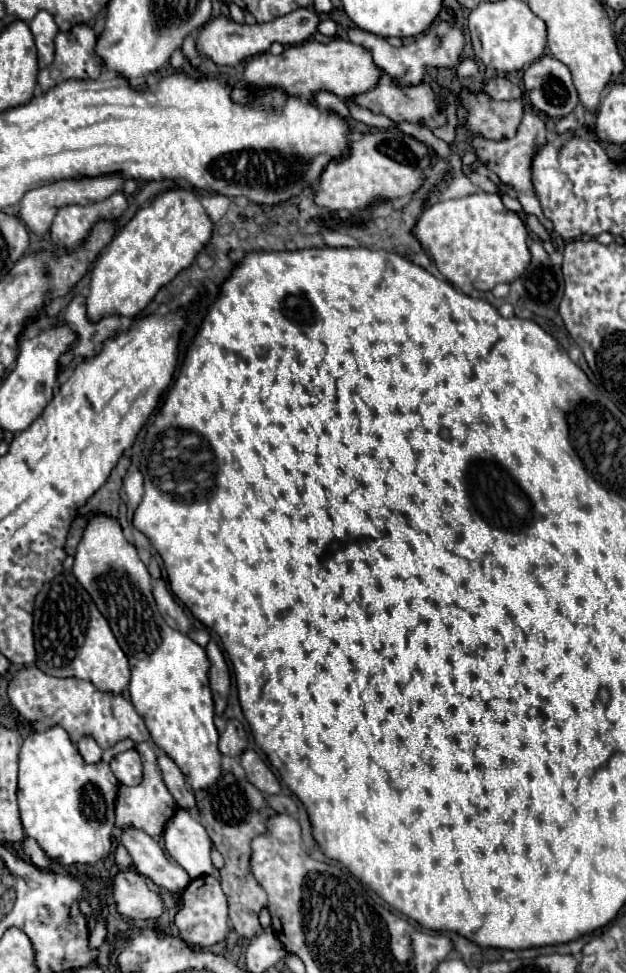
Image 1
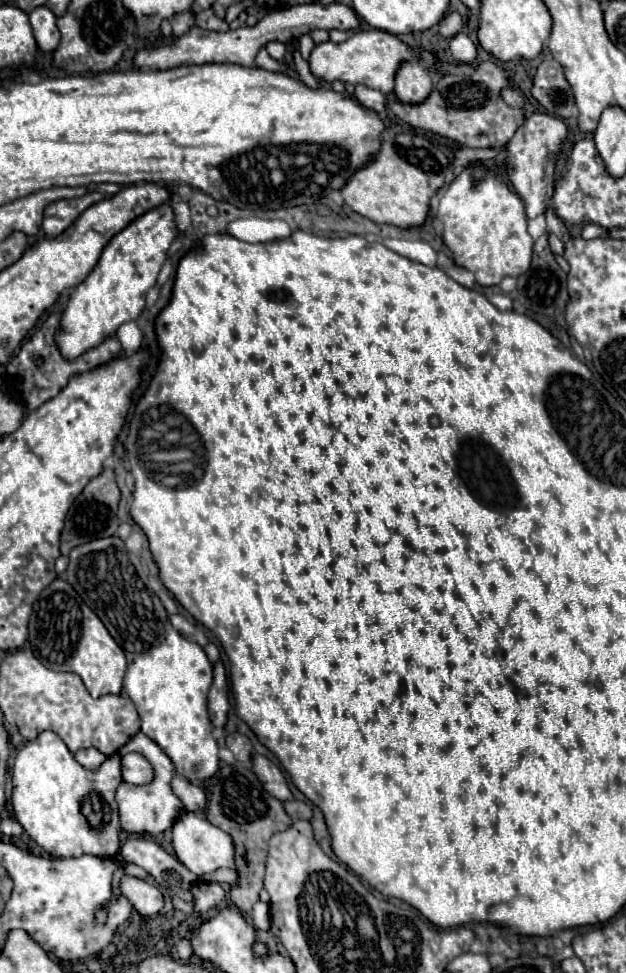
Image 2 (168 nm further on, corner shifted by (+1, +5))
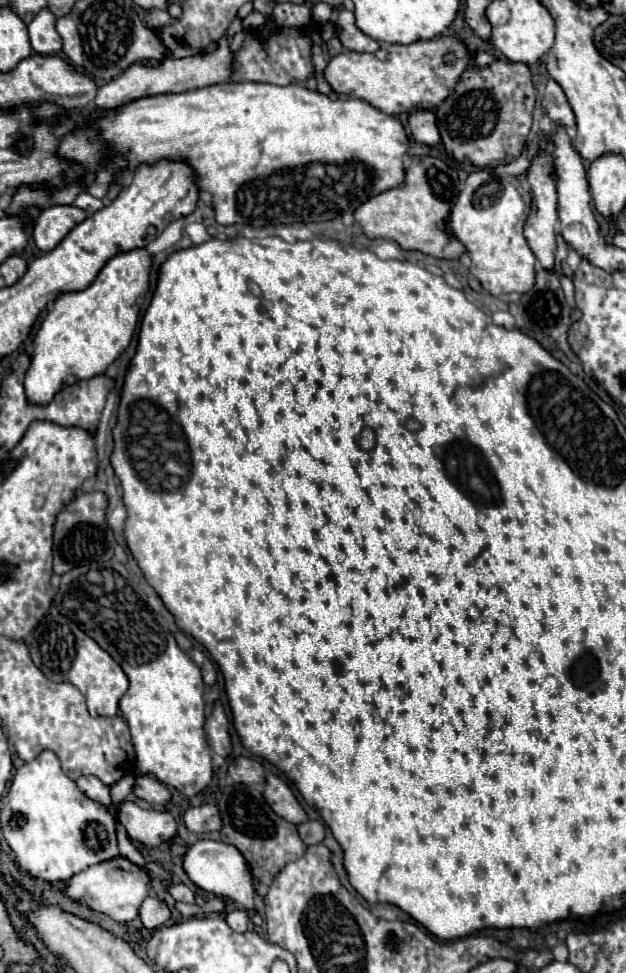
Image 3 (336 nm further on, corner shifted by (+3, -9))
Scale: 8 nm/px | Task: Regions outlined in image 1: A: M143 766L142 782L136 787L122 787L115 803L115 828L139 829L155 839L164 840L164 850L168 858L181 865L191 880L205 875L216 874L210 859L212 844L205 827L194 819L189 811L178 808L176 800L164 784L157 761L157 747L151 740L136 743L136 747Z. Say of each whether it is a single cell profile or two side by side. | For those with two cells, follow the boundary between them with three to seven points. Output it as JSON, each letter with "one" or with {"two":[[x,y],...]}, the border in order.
{"A":{"two":[[177,807],[166,822],[162,837]]}}

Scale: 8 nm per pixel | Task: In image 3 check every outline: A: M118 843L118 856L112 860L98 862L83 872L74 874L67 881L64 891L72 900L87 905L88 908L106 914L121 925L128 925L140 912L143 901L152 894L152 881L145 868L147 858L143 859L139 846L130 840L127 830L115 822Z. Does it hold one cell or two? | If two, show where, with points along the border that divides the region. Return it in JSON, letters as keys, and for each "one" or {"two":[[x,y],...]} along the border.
{"A":{"two":[[118,855],[122,855],[137,865],[144,867]]}}

